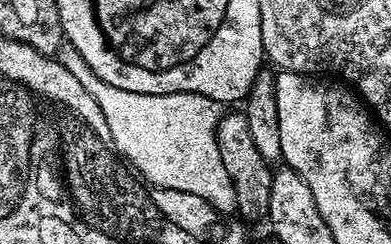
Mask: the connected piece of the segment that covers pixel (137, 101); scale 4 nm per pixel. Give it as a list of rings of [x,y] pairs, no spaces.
[[[70,48],[62,51],[61,61],[65,68],[69,68],[69,72],[73,72],[73,76],[77,76],[81,88],[85,88],[85,92],[89,92],[93,100],[97,100],[109,124],[111,142],[144,182],[152,187],[160,186],[163,190],[176,190],[176,195],[179,196],[201,196],[201,200],[209,203],[220,215],[236,213],[233,180],[223,163],[223,153],[219,150],[219,123],[225,114],[220,103],[203,94],[142,94],[113,88],[113,84],[107,84],[105,80],[98,78]]]

